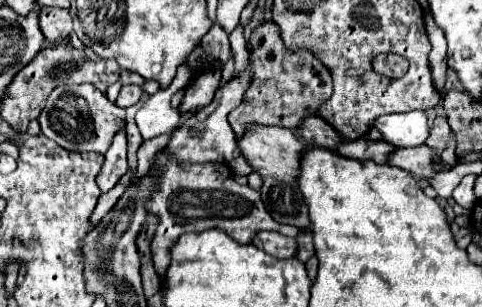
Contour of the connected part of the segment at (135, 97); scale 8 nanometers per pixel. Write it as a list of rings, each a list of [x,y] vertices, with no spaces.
[[[125,85],[117,97],[117,107],[131,107],[137,105],[141,99],[141,87],[139,85]]]

